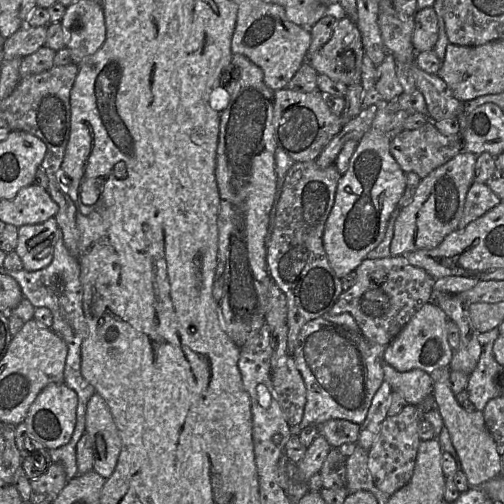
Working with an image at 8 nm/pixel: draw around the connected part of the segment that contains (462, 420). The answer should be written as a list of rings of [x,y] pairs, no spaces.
[[[449,368],[433,372],[430,376],[434,381],[432,397],[436,403],[436,409],[439,411],[444,426],[450,434],[452,444],[460,458],[469,487],[480,487],[485,482],[501,475],[501,456],[497,451],[493,437],[485,425],[483,411],[467,412],[457,402],[450,387]]]

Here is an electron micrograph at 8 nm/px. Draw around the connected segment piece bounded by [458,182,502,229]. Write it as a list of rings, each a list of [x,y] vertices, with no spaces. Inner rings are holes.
[[[473,182],[465,198],[463,215],[459,221],[458,229],[466,227],[501,201],[486,183]]]

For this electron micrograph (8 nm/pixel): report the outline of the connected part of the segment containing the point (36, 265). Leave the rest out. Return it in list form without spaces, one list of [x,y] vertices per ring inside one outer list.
[[[52,217],[41,224],[18,228],[15,252],[20,257],[24,270],[37,271],[51,263],[58,227],[55,217]]]

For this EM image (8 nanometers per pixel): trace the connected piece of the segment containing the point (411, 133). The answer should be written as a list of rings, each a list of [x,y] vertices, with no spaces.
[[[432,121],[426,122],[417,129],[404,129],[390,141],[390,153],[401,169],[405,173],[415,172],[421,179],[461,151],[463,151],[461,136],[442,134]]]

